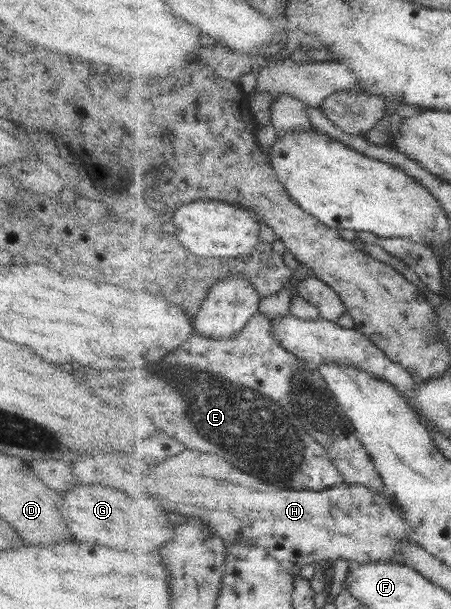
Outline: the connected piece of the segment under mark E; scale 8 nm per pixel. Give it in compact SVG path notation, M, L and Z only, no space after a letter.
M257 312L251 318L251 321L247 323L247 327L241 329L241 333L237 333L233 339L213 339L213 337L205 337L205 335L196 332L191 333L191 337L188 341L185 341L185 343L177 347L176 350L173 350L173 353L167 355L161 363L155 363L155 365L151 367L151 371L145 371L145 375L141 375L141 371L133 371L133 375L129 375L129 379L123 379L121 387L117 387L117 379L115 379L115 383L113 383L113 377L115 377L115 375L109 375L109 379L107 379L107 383L105 383L105 371L93 371L93 369L85 369L85 379L83 379L83 383L85 383L97 397L101 397L101 399L105 399L105 401L109 401L109 403L121 403L121 407L125 407L125 411L143 411L147 413L147 415L153 419L153 423L155 423L157 427L161 425L163 431L167 431L171 437L177 438L177 440L185 444L189 450L199 450L217 454L229 460L229 463L232 463L235 467L241 468L241 471L249 473L249 475L254 475L261 479L261 481L279 487L279 489L325 491L325 489L331 489L333 486L343 484L345 478L343 478L343 474L339 472L339 468L333 464L329 450L327 450L323 444L317 442L317 440L303 428L303 420L299 419L299 415L297 415L295 411L295 405L291 404L291 401L293 401L293 398L291 398L291 389L293 389L291 379L293 379L295 373L305 371L305 369L308 368L315 370L315 373L319 374L317 366L306 363L291 354L291 352L285 350L285 348L279 344L279 340L273 336L273 320L269 319L269 316Z

